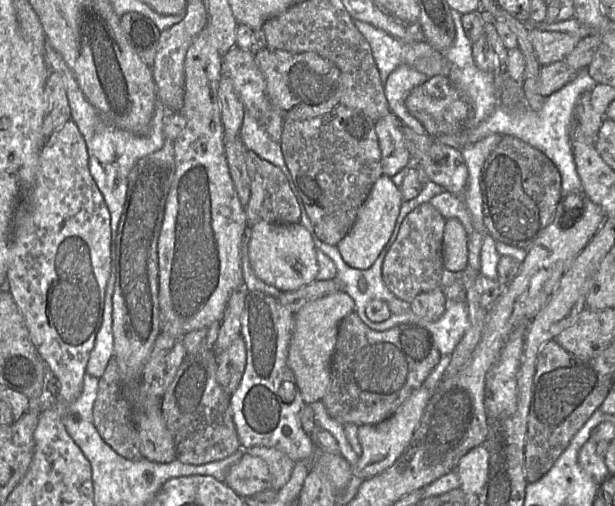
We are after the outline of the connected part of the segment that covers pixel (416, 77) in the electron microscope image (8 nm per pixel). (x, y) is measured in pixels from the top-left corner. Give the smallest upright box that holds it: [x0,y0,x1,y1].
[383,65,428,135]

